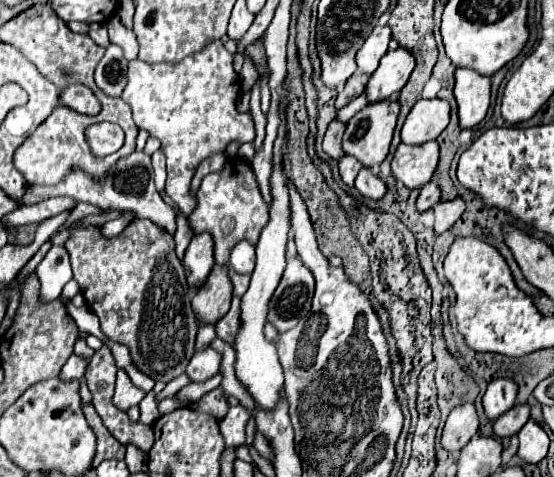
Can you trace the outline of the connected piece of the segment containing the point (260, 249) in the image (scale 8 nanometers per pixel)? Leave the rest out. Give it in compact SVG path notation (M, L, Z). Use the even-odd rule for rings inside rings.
M279 129L279 137L275 141L273 149L273 175L271 175L271 193L273 193L273 203L271 203L271 219L267 227L263 229L259 243L257 243L257 263L255 271L251 275L251 285L249 291L243 295L243 305L241 305L241 333L235 337L235 351L237 351L237 379L247 387L247 391L253 395L253 399L265 407L273 409L279 393L283 389L283 369L277 357L277 349L271 341L265 339L263 335L263 325L267 321L267 309L269 309L269 299L279 285L279 279L285 271L285 245L287 245L287 231L289 231L289 193L285 189L285 175L281 173L281 163L283 163L283 145L287 141L287 129Z

